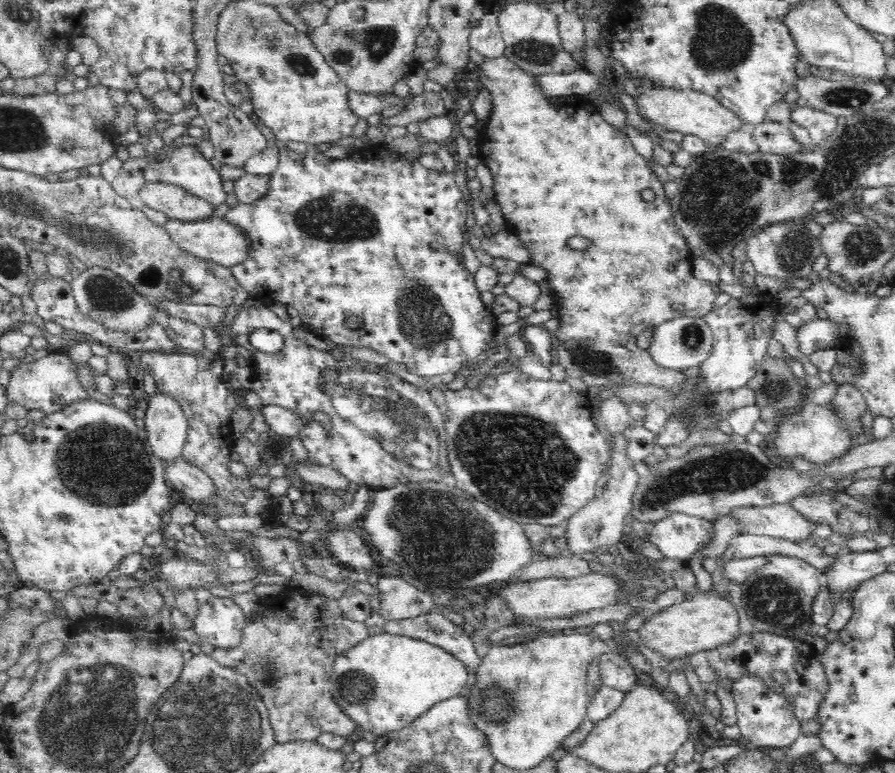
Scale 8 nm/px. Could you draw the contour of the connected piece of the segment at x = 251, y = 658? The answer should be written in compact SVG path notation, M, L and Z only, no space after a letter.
M285 587L272 603L267 603L264 612L249 616L244 642L236 650L215 648L211 657L248 677L258 689L268 707L277 742L316 741L323 732L355 738L361 731L358 723L336 703L330 682L338 656L368 638L366 625L346 617L336 600L291 587Z

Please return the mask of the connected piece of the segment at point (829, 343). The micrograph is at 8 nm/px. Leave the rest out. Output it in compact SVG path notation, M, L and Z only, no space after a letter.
M814 320L802 324L796 330L796 341L800 353L810 356L814 352L835 348L839 345L840 329L830 320Z

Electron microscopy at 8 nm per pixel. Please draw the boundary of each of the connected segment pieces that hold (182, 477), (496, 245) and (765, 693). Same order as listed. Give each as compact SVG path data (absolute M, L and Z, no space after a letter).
M183 458L165 468L168 479L174 488L182 491L185 496L196 502L220 502L214 481L197 466L192 466Z
M504 228L494 231L490 237L481 236L480 248L494 258L516 261L522 266L533 262L532 253L524 241Z
M744 676L736 680L733 683L732 695L737 708L737 726L741 730L742 742L747 747L758 750L764 748L788 750L801 735L801 721L794 718L791 704L776 694L774 688L766 688L755 676Z

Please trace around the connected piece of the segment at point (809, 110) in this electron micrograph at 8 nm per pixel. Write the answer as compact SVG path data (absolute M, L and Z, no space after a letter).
M808 106L792 110L791 120L808 130L811 138L810 148L827 141L838 125L835 116Z

